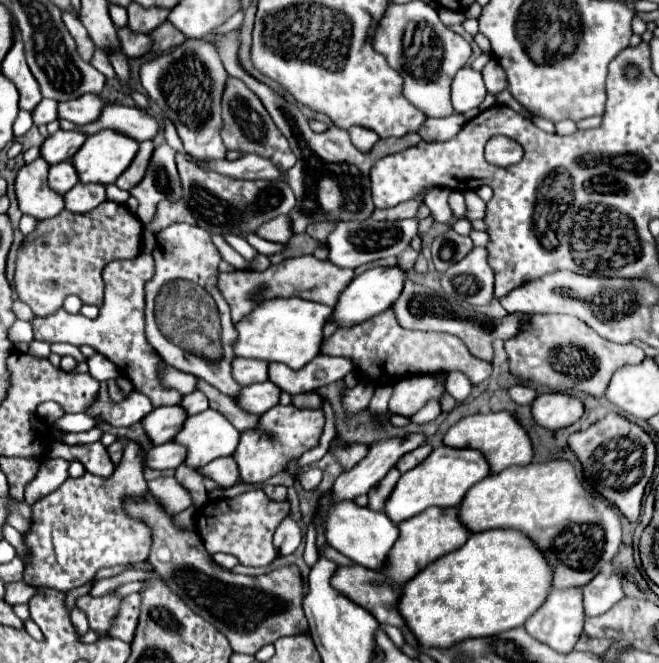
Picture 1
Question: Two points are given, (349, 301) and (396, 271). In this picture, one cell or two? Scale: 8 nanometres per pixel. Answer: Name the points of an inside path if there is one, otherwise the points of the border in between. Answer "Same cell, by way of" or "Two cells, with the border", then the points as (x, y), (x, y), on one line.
Same cell, by way of (351, 304)

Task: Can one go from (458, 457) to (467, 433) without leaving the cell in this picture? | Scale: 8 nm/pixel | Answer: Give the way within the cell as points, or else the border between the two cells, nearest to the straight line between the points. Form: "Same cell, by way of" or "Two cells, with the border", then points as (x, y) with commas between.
Two cells, with the border (443, 443), (446, 446), (451, 446), (454, 448), (472, 447), (481, 450), (486, 455), (488, 464), (490, 465), (491, 473)

